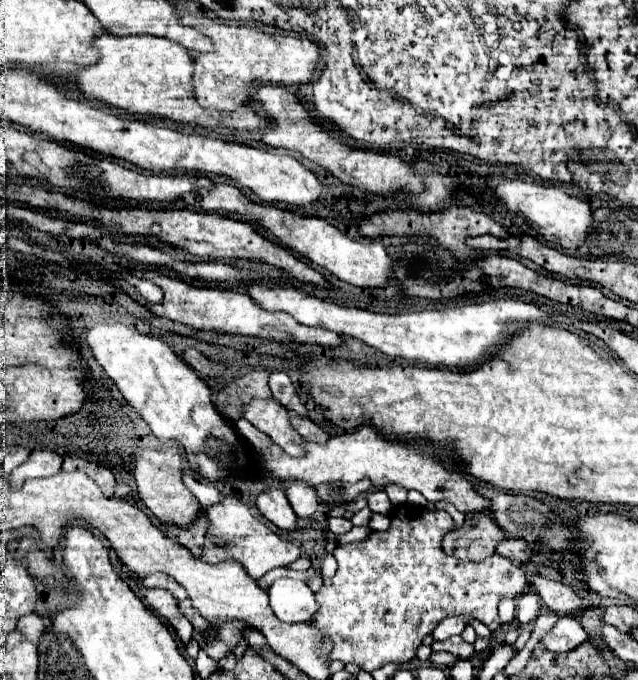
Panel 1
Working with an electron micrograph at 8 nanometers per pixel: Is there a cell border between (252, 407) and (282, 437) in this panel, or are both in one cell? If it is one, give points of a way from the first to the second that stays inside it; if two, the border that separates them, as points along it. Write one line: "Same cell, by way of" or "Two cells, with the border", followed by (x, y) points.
Same cell, by way of (271, 422)

